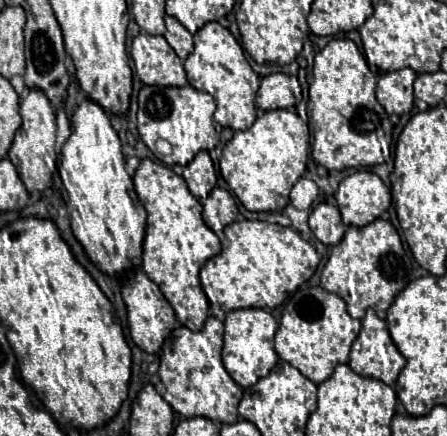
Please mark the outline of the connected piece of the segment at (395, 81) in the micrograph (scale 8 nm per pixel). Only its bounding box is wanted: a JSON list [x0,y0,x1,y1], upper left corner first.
[377,68,417,114]

